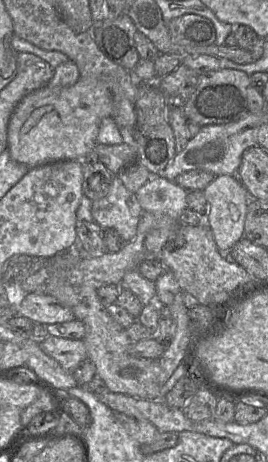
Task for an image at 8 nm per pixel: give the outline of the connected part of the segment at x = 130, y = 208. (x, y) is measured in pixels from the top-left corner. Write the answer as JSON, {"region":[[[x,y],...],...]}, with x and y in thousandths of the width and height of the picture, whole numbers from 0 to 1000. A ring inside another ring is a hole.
{"region":[[[433,381],[403,420],[343,435],[340,444],[347,478],[381,496],[422,496],[463,524],[504,515],[530,459],[504,418],[481,413]]]}

